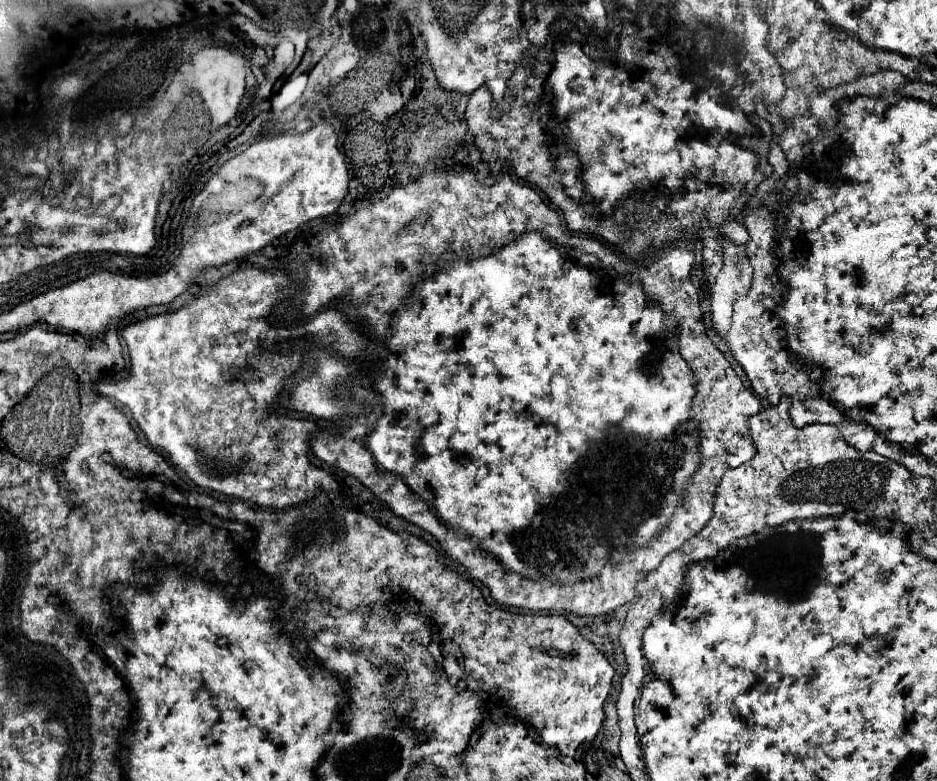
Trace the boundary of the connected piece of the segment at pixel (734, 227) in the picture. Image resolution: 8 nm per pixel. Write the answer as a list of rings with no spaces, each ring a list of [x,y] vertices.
[[[731,220],[729,221],[723,230],[723,237],[730,242],[733,242],[737,245],[746,244],[750,239],[746,227],[738,222]]]

